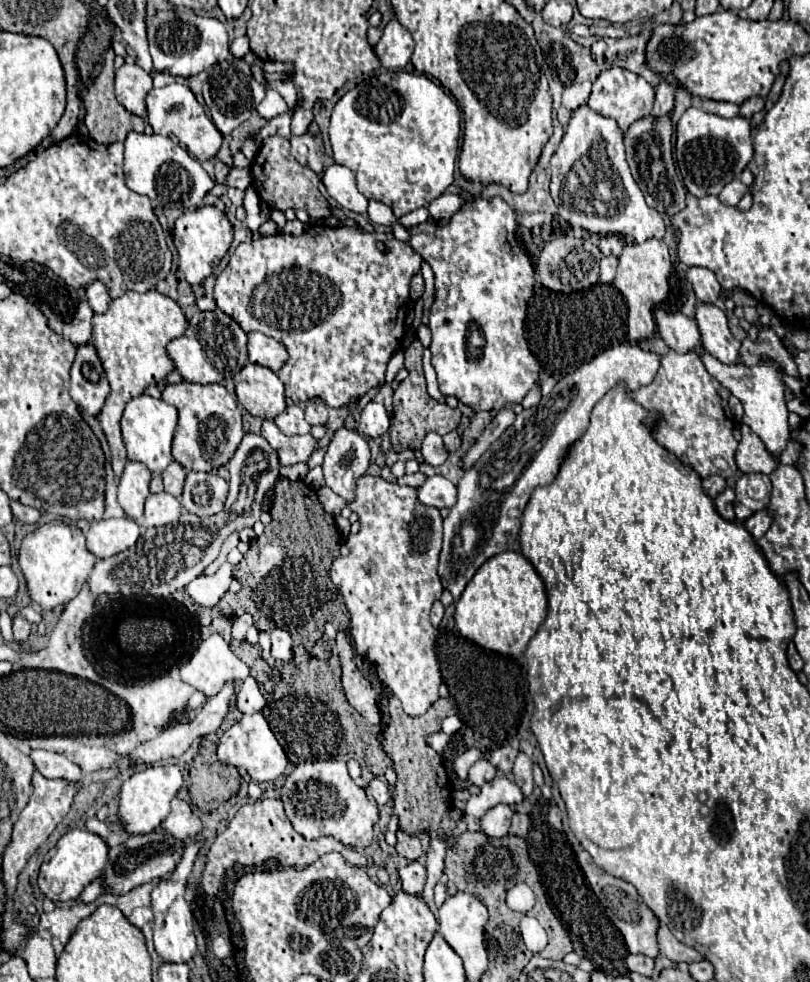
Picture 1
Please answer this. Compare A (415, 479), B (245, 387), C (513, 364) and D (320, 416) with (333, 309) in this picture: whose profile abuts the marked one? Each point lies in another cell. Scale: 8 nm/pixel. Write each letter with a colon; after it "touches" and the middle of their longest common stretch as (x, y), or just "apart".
A: apart
B: touches (282, 383)
C: touches (415, 250)
D: touches (318, 400)

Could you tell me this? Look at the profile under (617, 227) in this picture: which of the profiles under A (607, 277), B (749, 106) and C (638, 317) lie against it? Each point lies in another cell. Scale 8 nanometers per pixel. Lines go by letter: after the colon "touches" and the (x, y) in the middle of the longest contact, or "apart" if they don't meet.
A: apart
B: apart
C: touches (649, 239)

